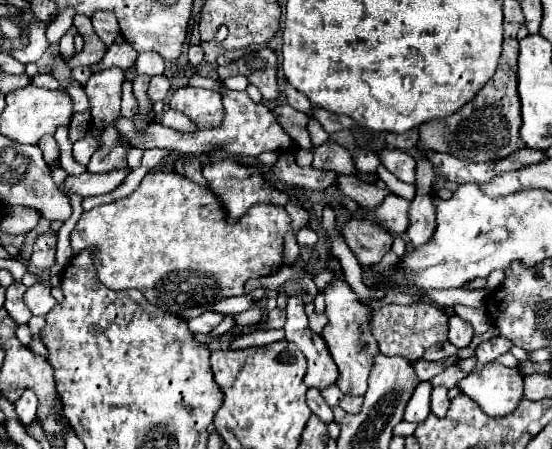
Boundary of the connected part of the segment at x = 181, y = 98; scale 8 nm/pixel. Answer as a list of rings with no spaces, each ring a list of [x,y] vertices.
[[[179,87],[169,97],[169,107],[181,111],[202,130],[221,125],[223,121],[222,98],[217,91],[199,87]]]

